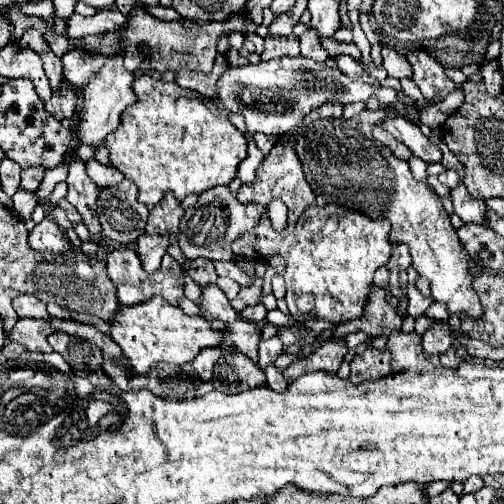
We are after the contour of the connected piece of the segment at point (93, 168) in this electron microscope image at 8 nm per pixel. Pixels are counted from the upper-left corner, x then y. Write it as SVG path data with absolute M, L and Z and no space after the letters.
M88 159L86 161L86 169L88 169L90 179L98 187L110 187L110 185L116 185L116 183L120 183L124 179L124 175L114 165L102 165L96 159Z

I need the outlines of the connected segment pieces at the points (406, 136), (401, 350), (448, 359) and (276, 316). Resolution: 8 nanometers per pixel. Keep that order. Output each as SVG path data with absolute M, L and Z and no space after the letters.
M386 117L384 121L378 121L374 125L388 131L396 141L404 143L422 161L438 163L442 159L442 151L420 131L420 127L416 123L412 123L404 117Z
M396 331L388 337L388 349L392 353L392 371L434 371L434 365L424 357L422 341L416 331Z
M450 347L448 351L444 351L444 353L440 355L440 363L442 363L444 367L458 367L458 363L462 363L464 357L466 357L466 349L464 349L464 347L458 347L458 349Z
M279 309L268 311L266 320L277 328L284 326L302 327L298 321L294 321L291 316L285 315Z

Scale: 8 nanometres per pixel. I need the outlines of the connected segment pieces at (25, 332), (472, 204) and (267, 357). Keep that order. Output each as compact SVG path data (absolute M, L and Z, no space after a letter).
M18 319L12 333L6 333L6 337L14 343L24 345L28 351L52 353L46 337L54 331L56 329L52 329L50 323L44 321L44 319Z
M462 183L450 191L450 199L454 205L454 213L460 215L462 221L486 223L486 203L482 199L474 199L470 193L466 193L466 187Z
M272 337L272 339L262 339L260 341L260 349L258 349L258 365L266 367L268 363L272 363L280 353L284 351L284 345L280 341L280 337Z

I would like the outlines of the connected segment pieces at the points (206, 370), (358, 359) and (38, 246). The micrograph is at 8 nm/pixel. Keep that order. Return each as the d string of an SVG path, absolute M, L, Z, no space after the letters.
M220 347L220 349L202 349L202 351L194 357L192 367L196 369L196 373L198 373L198 377L200 377L202 381L210 381L210 379L212 379L212 367L214 367L214 363L220 359L220 355L222 355L222 347Z
M368 347L368 351L354 355L352 359L352 383L358 385L362 381L374 381L390 373L390 353L388 349Z
M42 219L28 235L32 249L44 253L64 253L70 249L68 239L64 237L62 229L52 219Z

